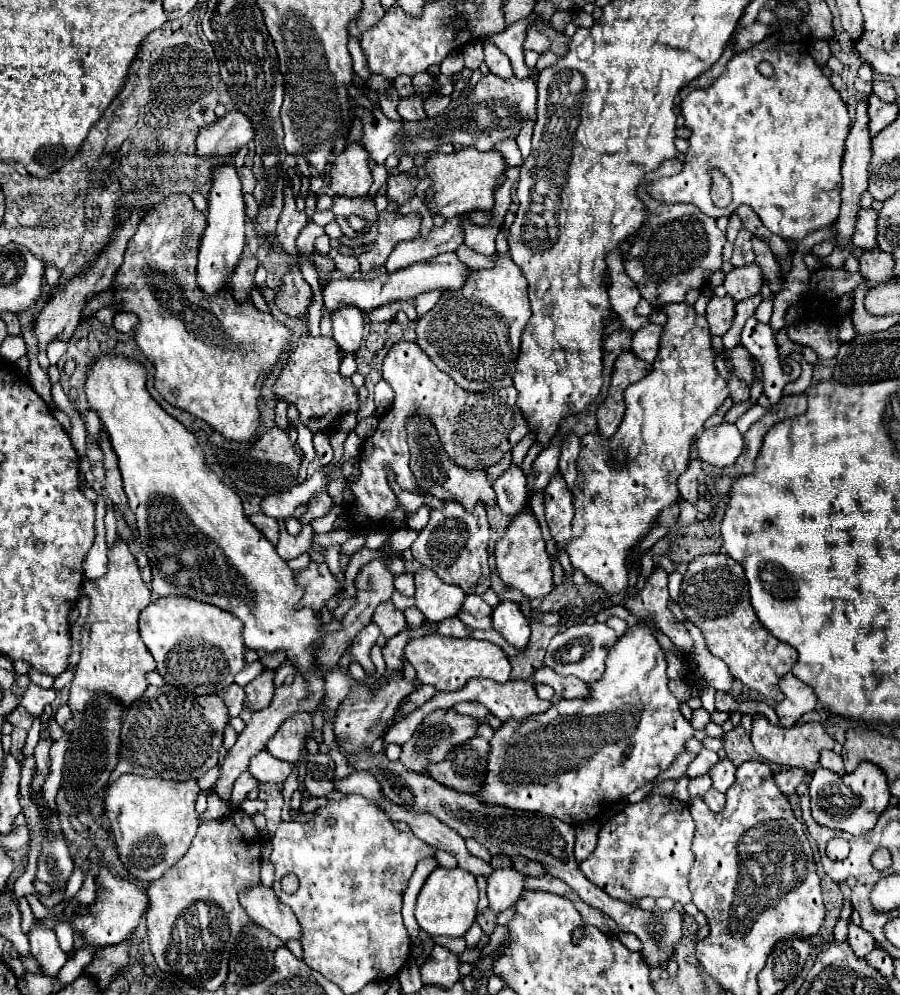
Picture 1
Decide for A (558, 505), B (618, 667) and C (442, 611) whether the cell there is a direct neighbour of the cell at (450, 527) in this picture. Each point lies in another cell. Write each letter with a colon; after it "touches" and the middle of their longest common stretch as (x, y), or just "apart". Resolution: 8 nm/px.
A: apart
B: apart
C: touches (445, 581)

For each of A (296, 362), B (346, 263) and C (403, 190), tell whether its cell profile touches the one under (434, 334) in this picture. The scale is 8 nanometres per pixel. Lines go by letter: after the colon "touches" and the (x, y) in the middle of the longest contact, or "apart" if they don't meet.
A: apart
B: apart
C: apart

